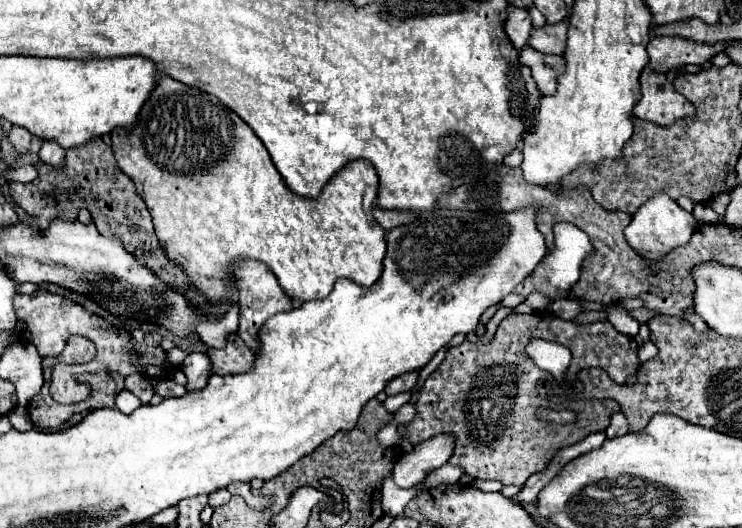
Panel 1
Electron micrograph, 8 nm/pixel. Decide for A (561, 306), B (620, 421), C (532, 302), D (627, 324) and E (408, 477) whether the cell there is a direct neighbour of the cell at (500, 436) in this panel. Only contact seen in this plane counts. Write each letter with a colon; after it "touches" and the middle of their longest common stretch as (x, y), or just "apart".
A: touches (558, 315)
B: touches (609, 418)
C: touches (530, 313)
D: touches (617, 329)
E: touches (440, 434)

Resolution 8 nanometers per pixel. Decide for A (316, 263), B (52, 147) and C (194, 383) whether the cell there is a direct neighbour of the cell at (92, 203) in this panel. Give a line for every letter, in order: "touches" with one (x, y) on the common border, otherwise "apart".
A: touches (150, 215)
B: touches (55, 166)
C: apart

